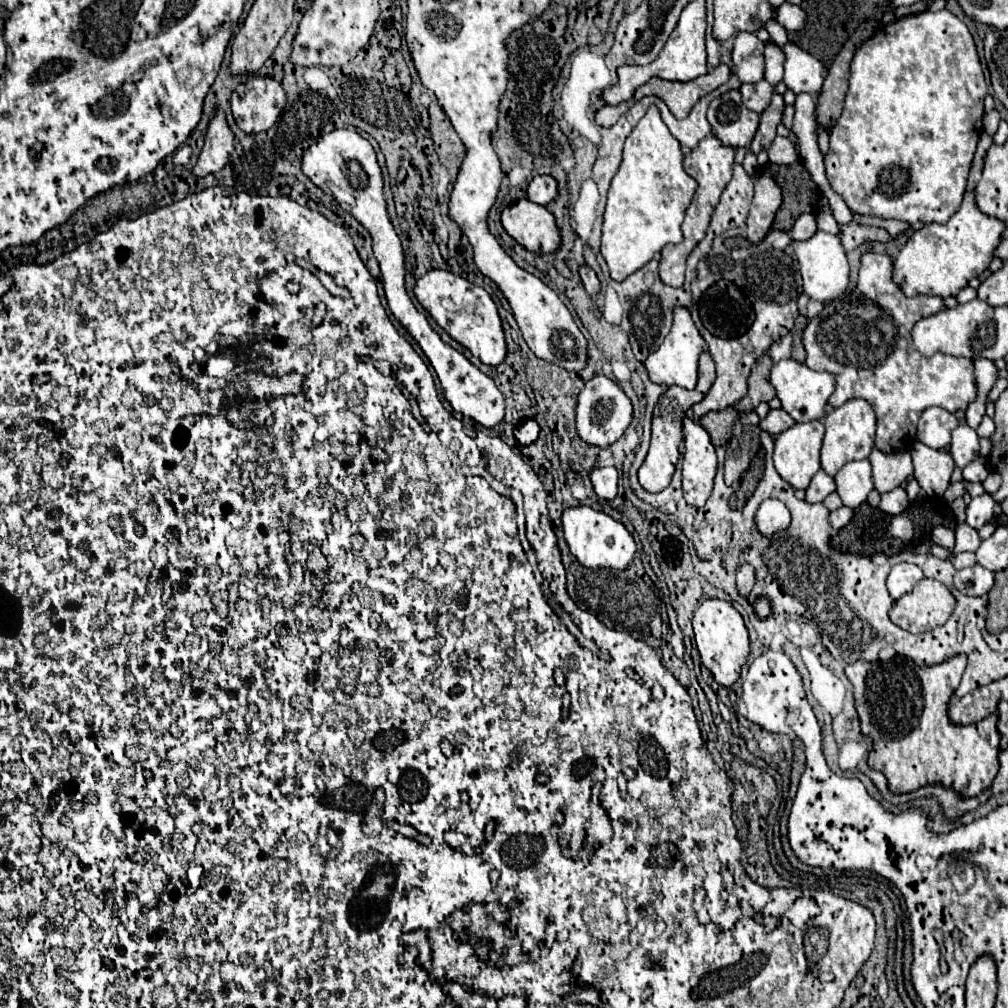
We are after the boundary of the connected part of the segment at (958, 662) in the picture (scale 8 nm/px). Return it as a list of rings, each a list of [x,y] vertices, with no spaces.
[[[960,654],[934,666],[918,666],[906,656],[894,656],[888,662],[858,660],[846,666],[846,676],[854,686],[854,700],[860,716],[862,734],[870,736],[874,742],[868,766],[884,772],[884,776],[888,778],[888,786],[894,794],[912,792],[924,784],[940,782],[962,796],[978,796],[992,784],[998,772],[998,752],[1000,752],[1000,732],[996,728],[998,714],[990,714],[986,720],[968,726],[952,724],[948,718],[948,702],[960,684],[964,668],[966,656]]]

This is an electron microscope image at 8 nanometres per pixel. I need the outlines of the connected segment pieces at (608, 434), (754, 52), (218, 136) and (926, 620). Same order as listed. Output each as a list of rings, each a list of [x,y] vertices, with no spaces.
[[[594,376],[592,380],[586,382],[584,390],[578,396],[576,406],[576,430],[578,436],[598,448],[608,448],[620,436],[632,422],[632,402],[628,396],[616,386],[616,382],[608,380],[606,376]]]
[[[754,32],[736,34],[732,62],[740,82],[758,82],[764,78],[764,44]]]
[[[222,108],[210,120],[208,140],[204,142],[202,152],[212,152],[212,160],[198,160],[194,166],[196,176],[208,176],[212,172],[222,170],[228,162],[228,154],[234,150],[234,134],[226,122],[226,114]]]
[[[924,578],[914,590],[896,600],[890,618],[900,628],[918,634],[942,626],[956,608],[956,598],[940,582]]]

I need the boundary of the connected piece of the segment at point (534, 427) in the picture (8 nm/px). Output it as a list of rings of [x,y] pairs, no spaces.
[[[524,420],[524,422],[518,424],[516,430],[514,430],[514,436],[516,436],[516,440],[518,440],[522,446],[528,446],[528,444],[536,442],[538,434],[540,434],[540,426],[538,426],[538,422],[534,422],[534,420]]]

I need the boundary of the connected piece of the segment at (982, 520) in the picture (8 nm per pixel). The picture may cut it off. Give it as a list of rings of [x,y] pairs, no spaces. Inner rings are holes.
[[[990,492],[972,498],[972,502],[968,504],[968,510],[966,510],[966,514],[968,514],[966,522],[968,522],[972,528],[984,526],[986,522],[992,520],[992,516],[994,516],[994,506],[996,506],[996,504],[998,504],[998,502],[992,498]]]

